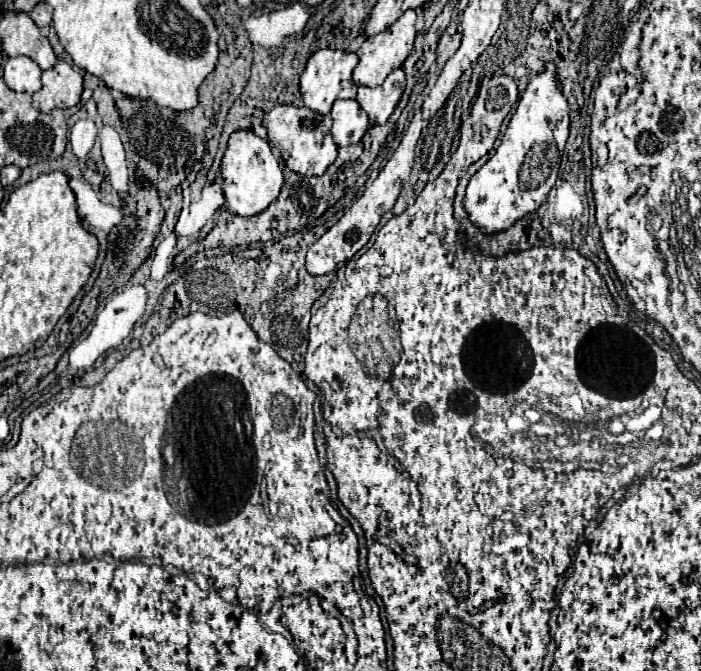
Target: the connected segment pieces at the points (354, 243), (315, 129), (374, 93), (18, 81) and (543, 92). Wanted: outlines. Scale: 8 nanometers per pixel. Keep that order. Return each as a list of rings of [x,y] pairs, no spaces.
[[[403,138],[399,148],[395,150],[395,154],[391,156],[391,160],[387,162],[387,166],[379,172],[379,176],[375,178],[375,182],[371,184],[371,188],[365,188],[363,196],[341,216],[341,220],[329,228],[309,250],[307,250],[307,260],[305,260],[305,268],[309,274],[313,276],[323,276],[329,274],[331,270],[335,270],[339,264],[351,260],[355,256],[357,250],[361,250],[371,234],[375,232],[375,228],[379,226],[381,216],[393,208],[405,180],[409,178],[409,172],[413,168],[415,162],[415,142],[417,138]]]
[[[279,104],[267,114],[267,132],[269,144],[281,154],[285,166],[297,174],[319,176],[323,174],[337,158],[337,146],[331,138],[331,116],[317,114],[305,106]]]
[[[395,68],[381,86],[357,88],[357,102],[369,114],[371,124],[385,124],[393,114],[399,98],[405,90],[405,72],[403,68]]]
[[[27,56],[9,58],[3,68],[5,84],[15,92],[37,92],[41,88],[41,68]]]
[[[547,64],[545,72],[535,76],[527,84],[527,90],[521,96],[519,106],[517,106],[515,114],[511,116],[511,122],[509,122],[495,154],[471,176],[471,180],[467,184],[467,190],[463,196],[463,208],[465,208],[471,224],[475,228],[479,228],[483,234],[493,236],[493,234],[509,230],[525,214],[535,212],[545,202],[549,190],[553,188],[553,184],[557,180],[557,170],[559,170],[559,162],[561,162],[561,156],[565,150],[567,136],[569,136],[569,106],[567,106],[565,96],[557,88],[555,66]]]

